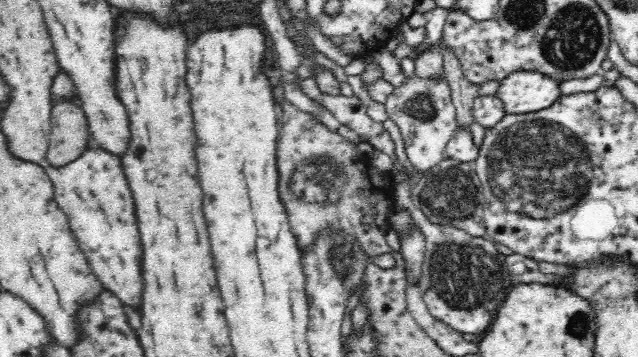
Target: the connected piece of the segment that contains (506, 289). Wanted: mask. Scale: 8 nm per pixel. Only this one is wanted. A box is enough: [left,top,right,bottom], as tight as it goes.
[418,212,514,337]

